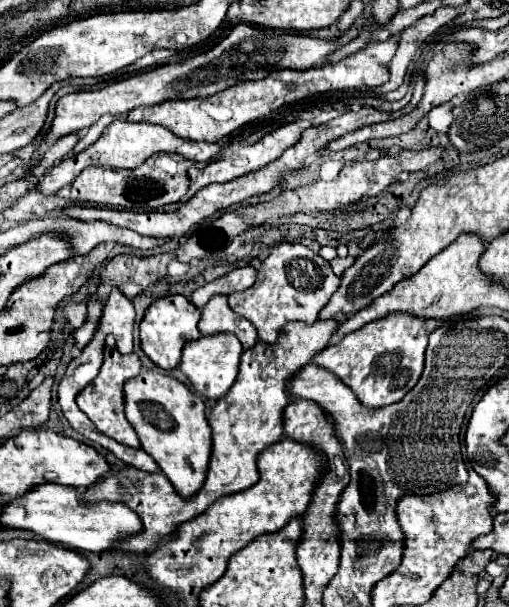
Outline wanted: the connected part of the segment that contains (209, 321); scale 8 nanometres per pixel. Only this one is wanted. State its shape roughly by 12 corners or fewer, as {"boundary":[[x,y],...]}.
{"boundary":[[214,295],[202,309],[202,335],[234,333],[244,349],[258,341],[256,327]]}

